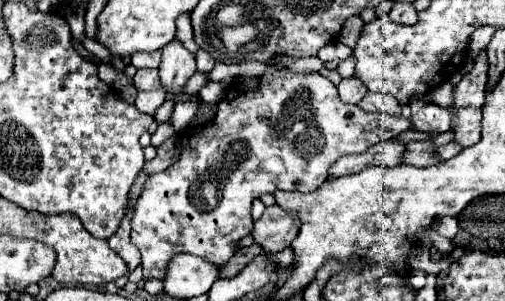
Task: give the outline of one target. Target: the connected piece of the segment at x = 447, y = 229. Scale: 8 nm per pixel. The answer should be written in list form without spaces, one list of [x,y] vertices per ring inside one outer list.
[[[441,218],[441,220],[437,220],[437,222],[433,224],[433,228],[435,228],[441,236],[445,236],[445,238],[449,238],[449,240],[453,240],[455,234],[457,234],[457,230],[459,230],[455,218]]]

